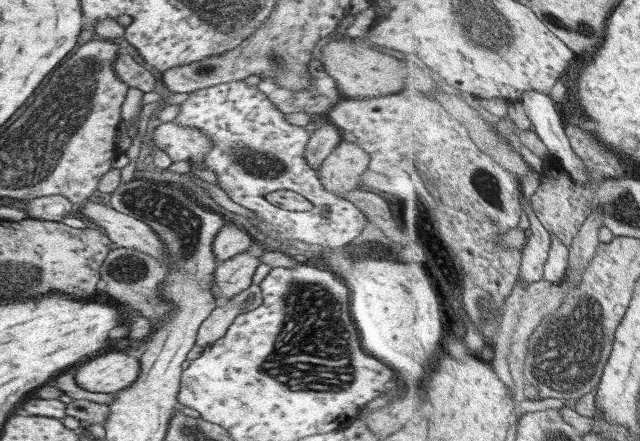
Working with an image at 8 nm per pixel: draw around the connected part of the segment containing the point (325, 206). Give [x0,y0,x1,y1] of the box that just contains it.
[172,81,368,249]

